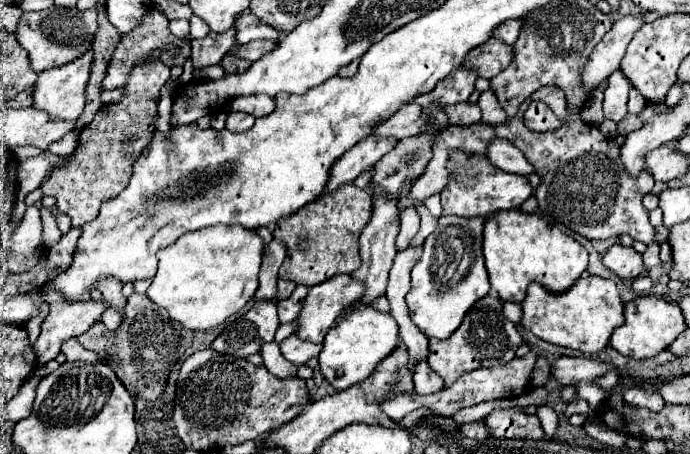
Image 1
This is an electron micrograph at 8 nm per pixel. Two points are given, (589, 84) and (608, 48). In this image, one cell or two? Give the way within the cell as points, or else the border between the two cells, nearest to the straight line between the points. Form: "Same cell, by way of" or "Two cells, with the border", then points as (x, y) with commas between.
Same cell, by way of (601, 66)

